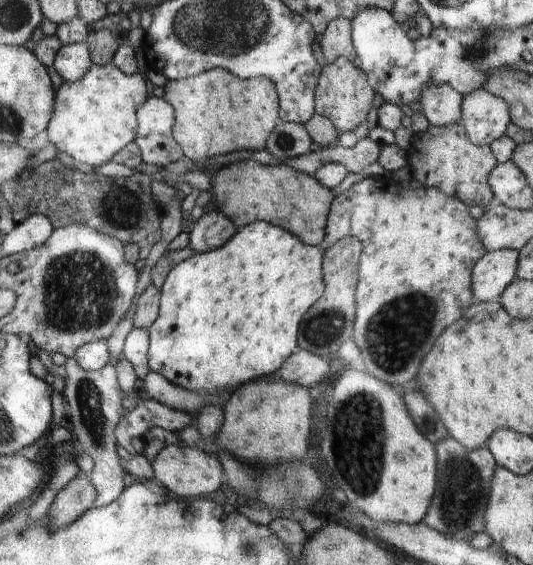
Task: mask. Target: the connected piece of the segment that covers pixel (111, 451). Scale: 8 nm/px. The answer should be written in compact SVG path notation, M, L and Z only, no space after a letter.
M133 303L132 310L127 313L127 317L123 319L123 322L120 322L120 325L114 330L112 335L109 335L109 338L106 340L107 346L110 348L110 363L104 366L102 370L96 370L87 372L78 365L75 357L66 358L65 360L65 389L62 393L64 400L68 402L68 411L70 411L69 420L67 424L69 425L70 430L72 431L74 437L74 446L77 450L81 450L84 453L88 454L92 461L94 462L93 470L91 471L88 478L92 482L92 485L96 488L97 496L94 502L93 507L102 507L103 505L108 505L113 501L116 501L122 491L124 491L124 473L125 468L123 466L124 460L118 454L118 446L115 436L115 429L117 423L124 417L124 414L127 412L122 404L122 397L124 397L124 392L120 387L118 378L117 378L117 363L122 358L123 345L125 342L125 337L127 333L133 328L133 311L135 303Z

